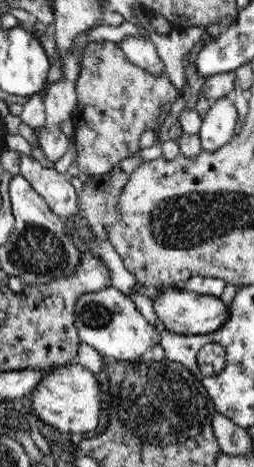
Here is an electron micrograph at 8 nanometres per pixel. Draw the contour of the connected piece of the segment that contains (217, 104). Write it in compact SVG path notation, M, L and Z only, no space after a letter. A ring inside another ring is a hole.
M227 96L215 101L202 118L198 133L201 149L207 152L221 150L233 139L235 124L237 124L237 110L232 97Z

